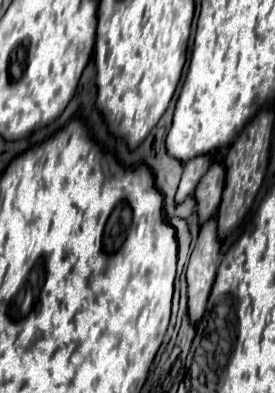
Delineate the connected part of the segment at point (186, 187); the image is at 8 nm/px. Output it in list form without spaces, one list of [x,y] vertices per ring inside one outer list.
[[[198,156],[184,164],[184,174],[180,180],[178,194],[176,194],[176,204],[182,204],[188,196],[194,194],[198,182],[202,180],[204,172],[208,172],[208,168],[210,168],[210,156]]]

